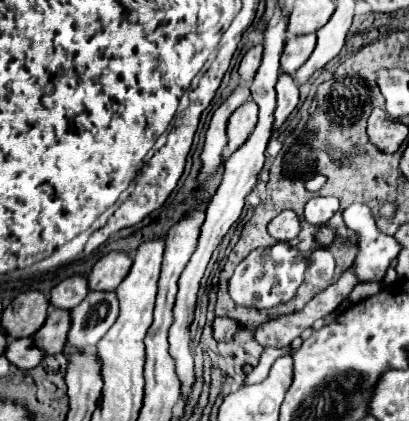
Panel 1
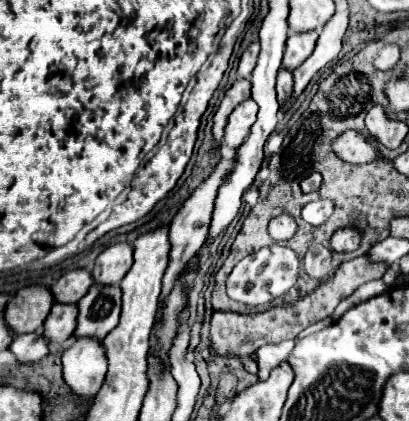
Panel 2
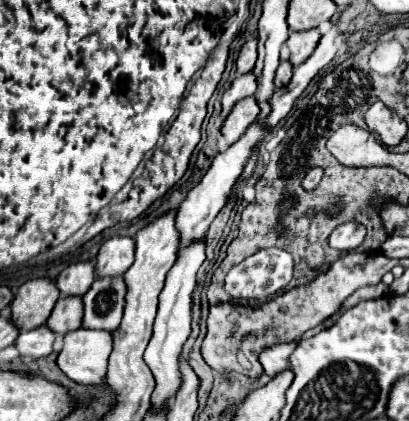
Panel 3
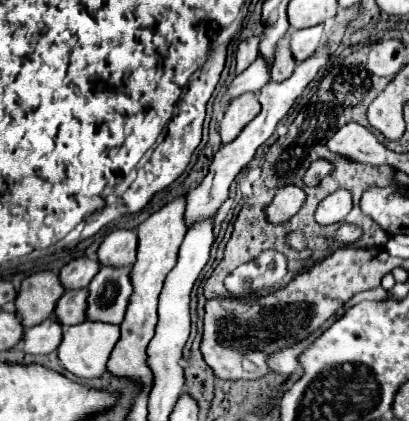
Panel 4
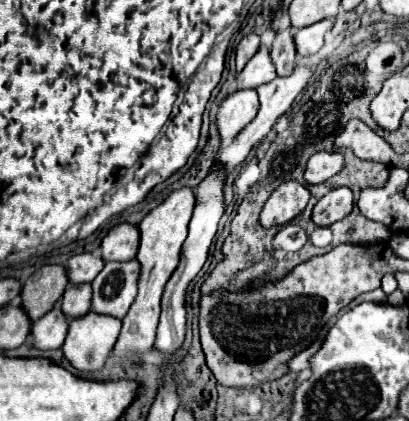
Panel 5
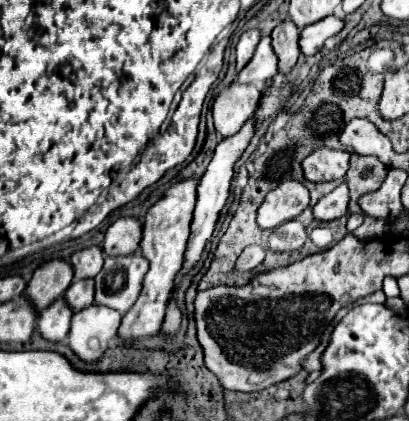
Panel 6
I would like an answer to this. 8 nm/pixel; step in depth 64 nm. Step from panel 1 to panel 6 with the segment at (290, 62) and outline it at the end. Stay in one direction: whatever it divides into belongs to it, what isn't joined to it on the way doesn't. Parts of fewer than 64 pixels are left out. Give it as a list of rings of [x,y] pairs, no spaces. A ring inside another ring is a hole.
[[[330,14],[310,26],[306,26],[304,30],[300,30],[300,50],[310,56],[310,54],[316,54],[326,38],[330,36],[336,36],[340,30],[344,28],[344,18],[340,18],[338,14]]]

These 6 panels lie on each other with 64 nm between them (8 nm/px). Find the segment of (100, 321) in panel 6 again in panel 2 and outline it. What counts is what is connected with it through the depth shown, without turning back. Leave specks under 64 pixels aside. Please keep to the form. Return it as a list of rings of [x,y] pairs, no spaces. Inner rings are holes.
[[[80,336],[72,338],[72,344],[62,352],[62,368],[64,368],[64,380],[66,384],[80,396],[94,396],[106,376],[106,352],[104,352],[104,340],[92,340],[92,336]]]

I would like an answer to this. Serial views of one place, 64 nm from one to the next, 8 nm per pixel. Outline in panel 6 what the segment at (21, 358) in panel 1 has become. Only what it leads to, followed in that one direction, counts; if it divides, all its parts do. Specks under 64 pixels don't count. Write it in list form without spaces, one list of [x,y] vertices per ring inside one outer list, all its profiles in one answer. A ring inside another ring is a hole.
[[[64,296],[58,298],[52,306],[44,308],[38,314],[38,332],[50,342],[58,342],[58,340],[66,338],[68,330],[70,330],[72,314],[74,312],[64,304]]]

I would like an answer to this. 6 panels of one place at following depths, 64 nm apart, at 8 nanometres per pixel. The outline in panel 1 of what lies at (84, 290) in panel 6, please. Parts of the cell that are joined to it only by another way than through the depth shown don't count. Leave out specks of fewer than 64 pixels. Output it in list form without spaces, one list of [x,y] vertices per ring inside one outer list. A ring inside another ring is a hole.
[[[52,308],[44,326],[34,334],[36,346],[40,346],[46,354],[62,352],[68,338],[68,328],[72,326],[72,320],[68,320],[68,312],[64,308]]]

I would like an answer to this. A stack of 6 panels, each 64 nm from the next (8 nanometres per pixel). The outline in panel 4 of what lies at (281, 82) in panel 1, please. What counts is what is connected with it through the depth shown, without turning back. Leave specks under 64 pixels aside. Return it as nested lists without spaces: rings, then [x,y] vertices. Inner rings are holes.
[[[282,40],[276,46],[276,56],[274,56],[274,62],[272,62],[272,70],[270,70],[272,80],[274,82],[286,80],[294,72],[294,66],[296,66],[296,60],[292,56],[292,50],[288,46],[288,40]]]

